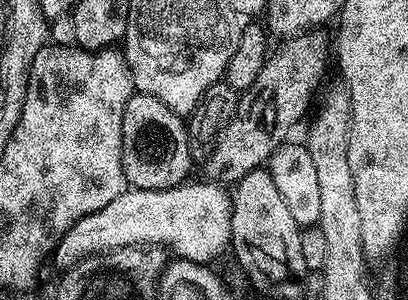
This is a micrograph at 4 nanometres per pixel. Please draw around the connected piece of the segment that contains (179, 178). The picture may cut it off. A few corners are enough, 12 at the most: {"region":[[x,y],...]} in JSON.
{"region":[[133,94],[122,114],[131,187],[185,183],[194,161],[181,116]]}

